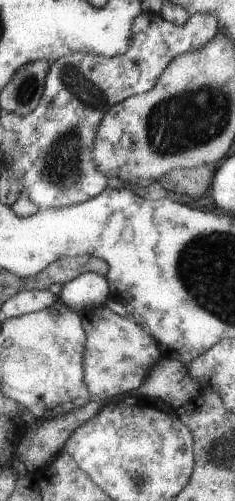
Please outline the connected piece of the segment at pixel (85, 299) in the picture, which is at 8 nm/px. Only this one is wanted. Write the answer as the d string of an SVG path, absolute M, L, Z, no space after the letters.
M86 272L62 285L58 300L76 313L88 311L104 305L109 299L110 290L105 276Z

